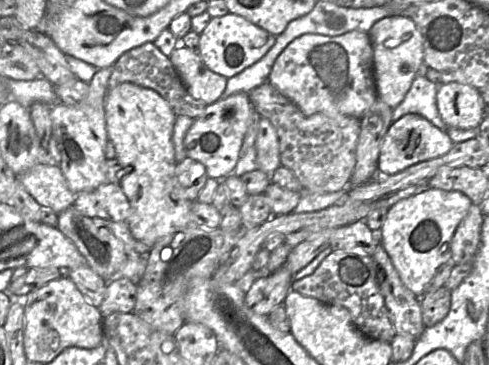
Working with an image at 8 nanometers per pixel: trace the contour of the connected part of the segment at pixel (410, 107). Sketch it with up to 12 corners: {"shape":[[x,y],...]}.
{"shape":[[418,69],[404,99],[393,108],[392,123],[415,113],[447,130],[436,102],[438,85]]}

